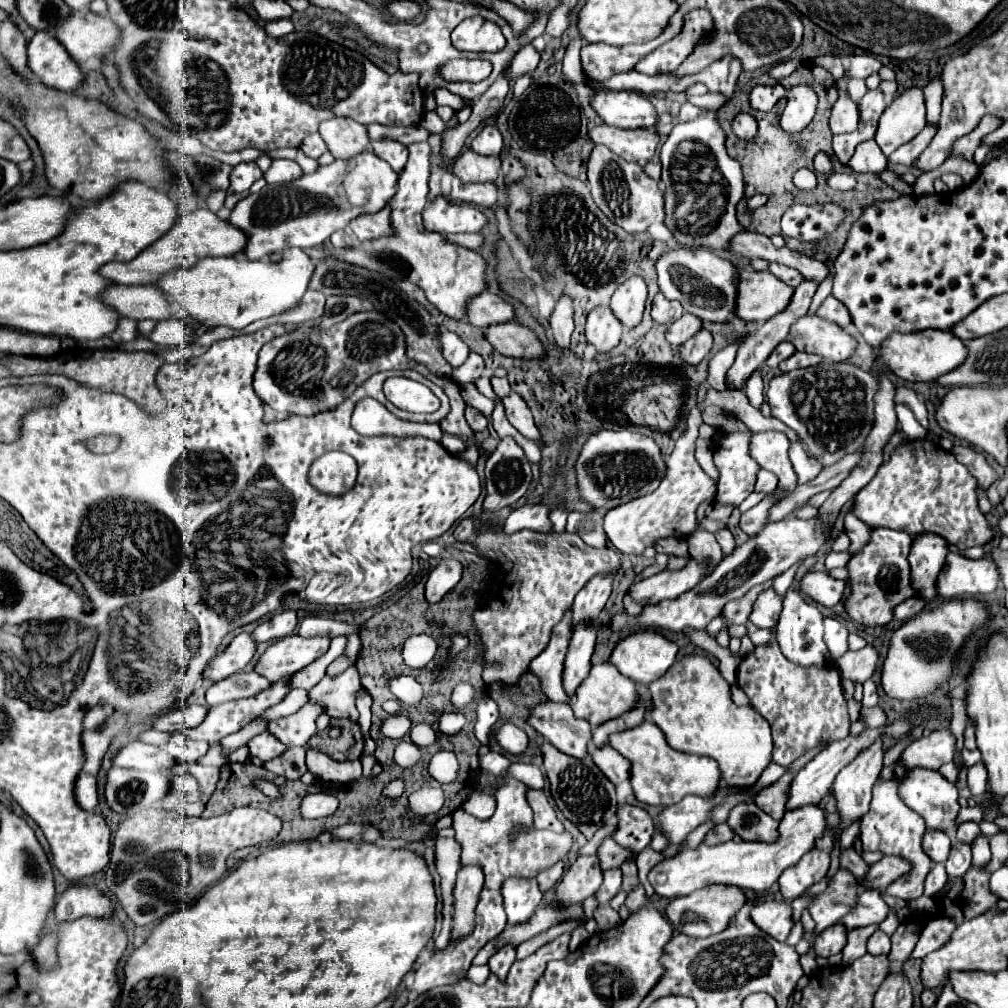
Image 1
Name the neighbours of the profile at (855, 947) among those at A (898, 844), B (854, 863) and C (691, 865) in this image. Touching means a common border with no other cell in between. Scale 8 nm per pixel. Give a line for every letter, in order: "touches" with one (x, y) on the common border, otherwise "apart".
A: apart
B: apart
C: apart

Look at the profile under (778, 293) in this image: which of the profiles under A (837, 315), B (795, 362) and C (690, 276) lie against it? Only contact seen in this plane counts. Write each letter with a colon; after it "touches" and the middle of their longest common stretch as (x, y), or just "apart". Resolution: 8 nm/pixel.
A: apart
B: apart
C: touches (735, 292)

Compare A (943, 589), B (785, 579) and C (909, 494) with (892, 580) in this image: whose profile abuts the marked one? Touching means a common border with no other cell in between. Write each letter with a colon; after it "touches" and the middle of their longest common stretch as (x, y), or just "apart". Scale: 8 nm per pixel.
A: apart
B: apart
C: touches (895, 529)

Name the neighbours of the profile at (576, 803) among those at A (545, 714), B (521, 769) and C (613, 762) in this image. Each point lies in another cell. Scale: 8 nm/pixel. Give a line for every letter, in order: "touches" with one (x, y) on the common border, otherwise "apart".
A: touches (563, 751)
B: touches (543, 773)
C: touches (601, 771)

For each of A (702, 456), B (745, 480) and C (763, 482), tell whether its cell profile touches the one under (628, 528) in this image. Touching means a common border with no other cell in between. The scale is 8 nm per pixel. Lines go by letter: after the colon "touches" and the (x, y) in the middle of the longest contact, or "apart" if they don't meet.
A: touches (700, 465)
B: touches (716, 491)
C: apart

